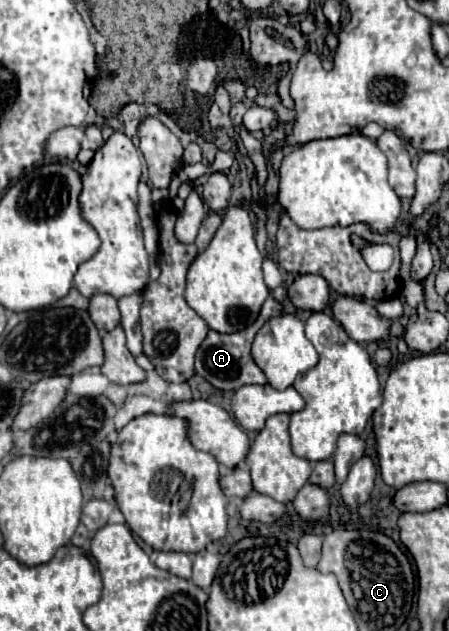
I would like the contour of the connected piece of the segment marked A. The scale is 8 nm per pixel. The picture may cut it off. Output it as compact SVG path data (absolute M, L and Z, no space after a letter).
M257 320L251 328L233 332L233 334L219 334L215 330L209 330L205 340L201 342L197 354L195 354L195 372L203 376L207 382L211 382L219 390L237 390L243 384L267 384L265 374L259 370L259 366L253 362L249 354L249 346L257 330L261 328L263 320Z

